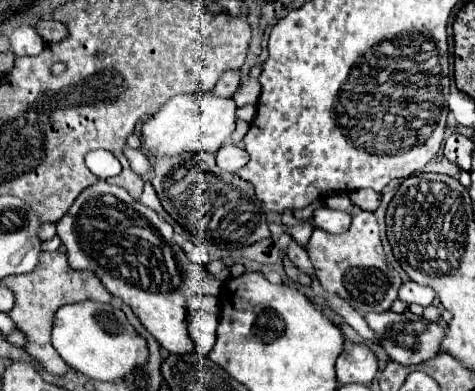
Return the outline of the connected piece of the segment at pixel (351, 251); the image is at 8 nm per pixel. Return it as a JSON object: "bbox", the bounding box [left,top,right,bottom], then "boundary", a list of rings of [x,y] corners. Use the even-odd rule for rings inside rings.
{"bbox":[306,211,402,313],"boundary":[[[360,211],[354,215],[348,233],[332,235],[322,229],[314,229],[308,247],[306,247],[316,279],[320,285],[344,301],[348,301],[360,313],[384,313],[390,311],[392,303],[398,299],[398,289],[402,279],[394,267],[388,265],[388,259],[382,249],[380,233],[376,217],[368,211]]]}

